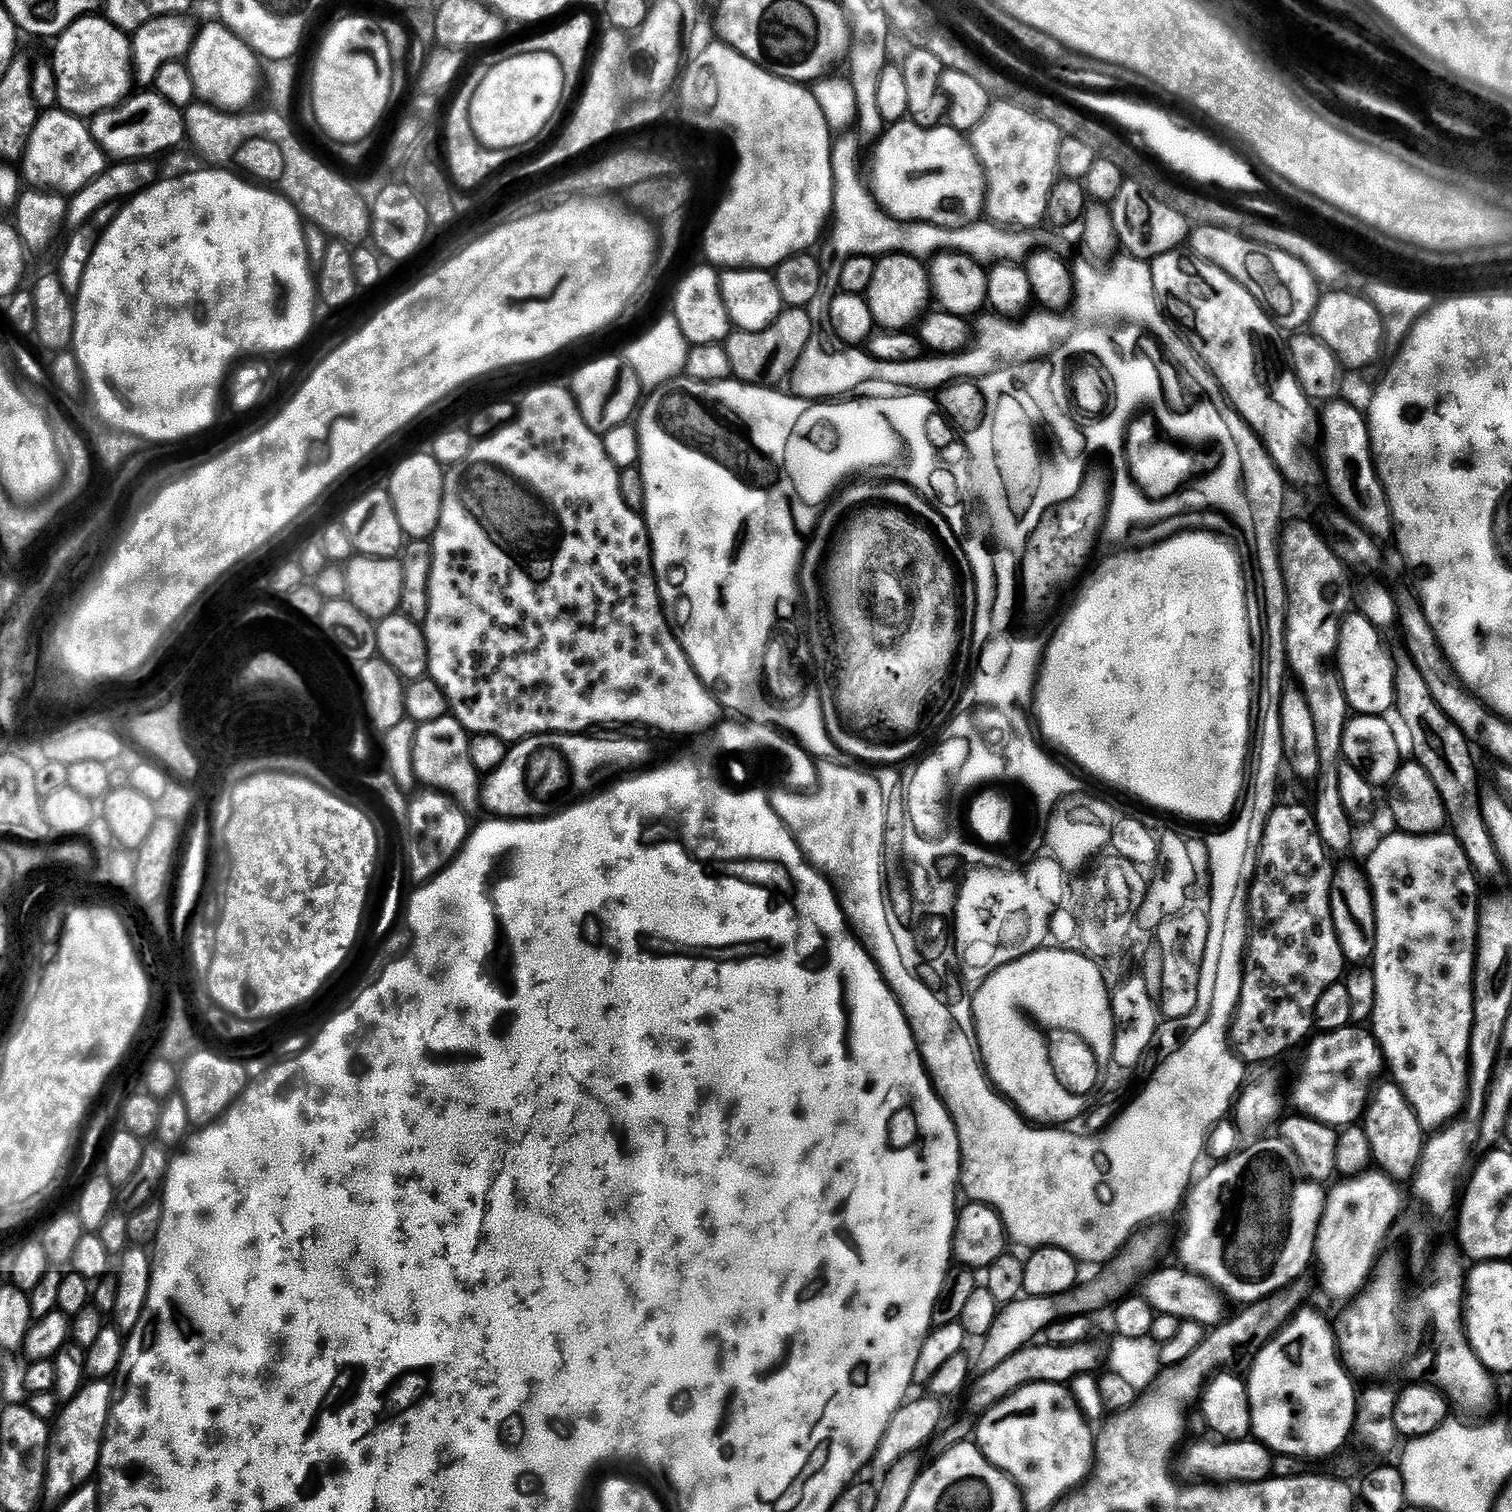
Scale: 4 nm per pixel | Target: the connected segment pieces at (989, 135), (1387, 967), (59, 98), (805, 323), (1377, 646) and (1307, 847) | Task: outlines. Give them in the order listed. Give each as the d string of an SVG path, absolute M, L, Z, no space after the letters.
M993 103L980 125L972 129L970 143L984 168L987 219L1001 226L1015 226L1020 230L1039 229L1039 224L1045 223L1048 199L1058 181L1057 168L1062 143L1058 126L1020 107Z
M1399 830L1393 831L1393 836L1388 836L1372 853L1368 856L1368 864L1366 863L1366 875L1368 884L1372 888L1372 897L1374 898L1374 910L1376 911L1376 949L1370 961L1370 967L1374 974L1374 982L1376 983L1376 1001L1374 1002L1374 1010L1372 1011L1372 1018L1370 1021L1370 1031L1380 1043L1380 1050L1384 1053L1387 1071L1392 1072L1392 1076L1396 1079L1398 1087L1404 1091L1407 1107L1412 1108L1414 1114L1418 1118L1424 1130L1439 1130L1449 1122L1457 1119L1463 1113L1468 1099L1468 1051L1470 1050L1470 1034L1472 1033L1472 1023L1474 1022L1474 989L1472 989L1472 979L1476 973L1476 939L1478 938L1478 918L1480 917L1480 902L1482 899L1482 891L1480 892L1481 881L1478 879L1478 873L1472 869L1470 858L1466 858L1466 850L1462 850L1462 846L1458 842L1458 838L1453 836L1451 831L1441 830L1433 832L1430 836L1411 836L1408 832L1401 832Z
M100 14L83 16L82 19L75 20L55 44L56 53L50 57L50 63L56 75L56 103L63 111L72 116L91 118L99 112L105 112L107 108L115 108L129 95L128 87L133 87L134 84L132 42L129 33L115 28L111 20Z
M785 307L780 316L766 330L761 332L741 332L734 330L724 341L723 348L730 358L732 367L732 376L743 382L744 385L755 386L763 385L767 382L769 385L779 385L779 380L787 381L789 379L792 367L798 362L802 350L806 350L806 342L810 342L812 337L812 319L808 311L802 308Z
M1349 614L1340 621L1340 637L1336 651L1336 669L1340 671L1340 681L1346 690L1349 709L1358 716L1387 717L1396 707L1396 679L1394 662L1386 640L1380 637L1381 629L1372 624L1369 618L1361 614Z
M1277 803L1268 816L1264 836L1254 860L1256 881L1247 889L1247 915L1251 921L1250 939L1244 957L1244 981L1240 1005L1230 1029L1232 1051L1252 1066L1259 1060L1272 1060L1291 1048L1303 1045L1314 1028L1315 1008L1324 991L1341 983L1346 961L1332 917L1333 857L1318 834L1311 807Z

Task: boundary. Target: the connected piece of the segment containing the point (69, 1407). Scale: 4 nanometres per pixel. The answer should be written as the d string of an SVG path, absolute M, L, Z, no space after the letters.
M108 1380L85 1383L73 1400L63 1405L48 1441L48 1465L44 1479L45 1505L59 1506L97 1475L104 1434L108 1431L108 1416L112 1413L114 1391Z

